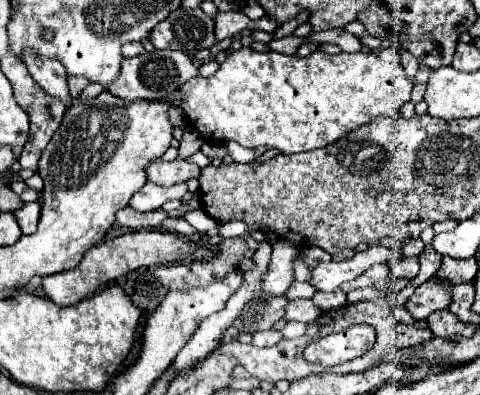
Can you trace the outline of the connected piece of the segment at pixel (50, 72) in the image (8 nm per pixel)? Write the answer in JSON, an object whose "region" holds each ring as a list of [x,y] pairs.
{"region":[[[28,53],[24,63],[26,63],[32,79],[50,97],[60,99],[66,107],[72,105],[72,95],[70,95],[70,89],[68,89],[68,77],[64,73],[64,67],[58,61],[40,61],[38,57],[32,57],[32,53]]]}

